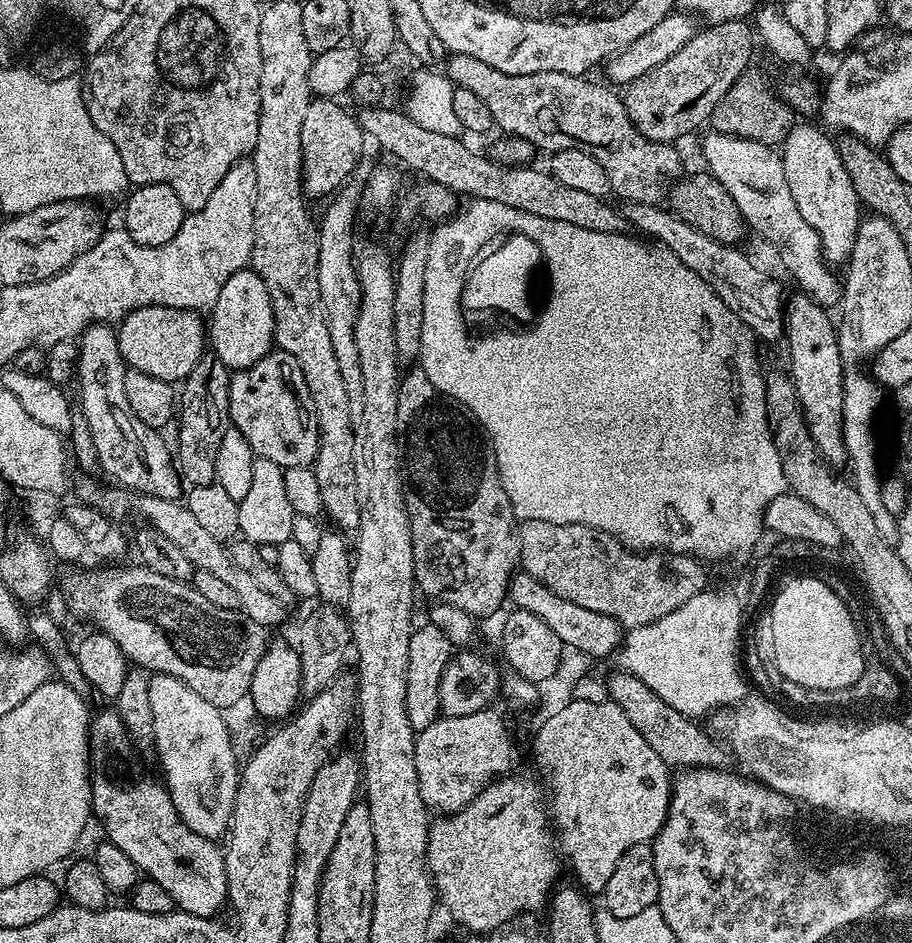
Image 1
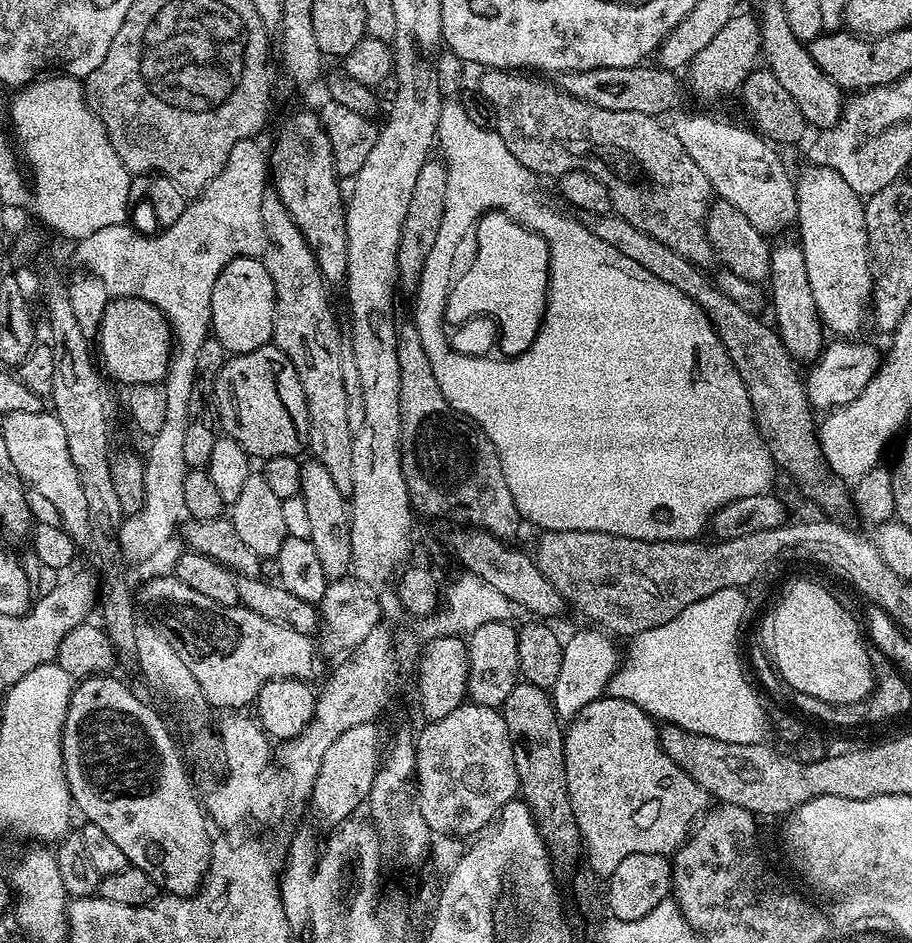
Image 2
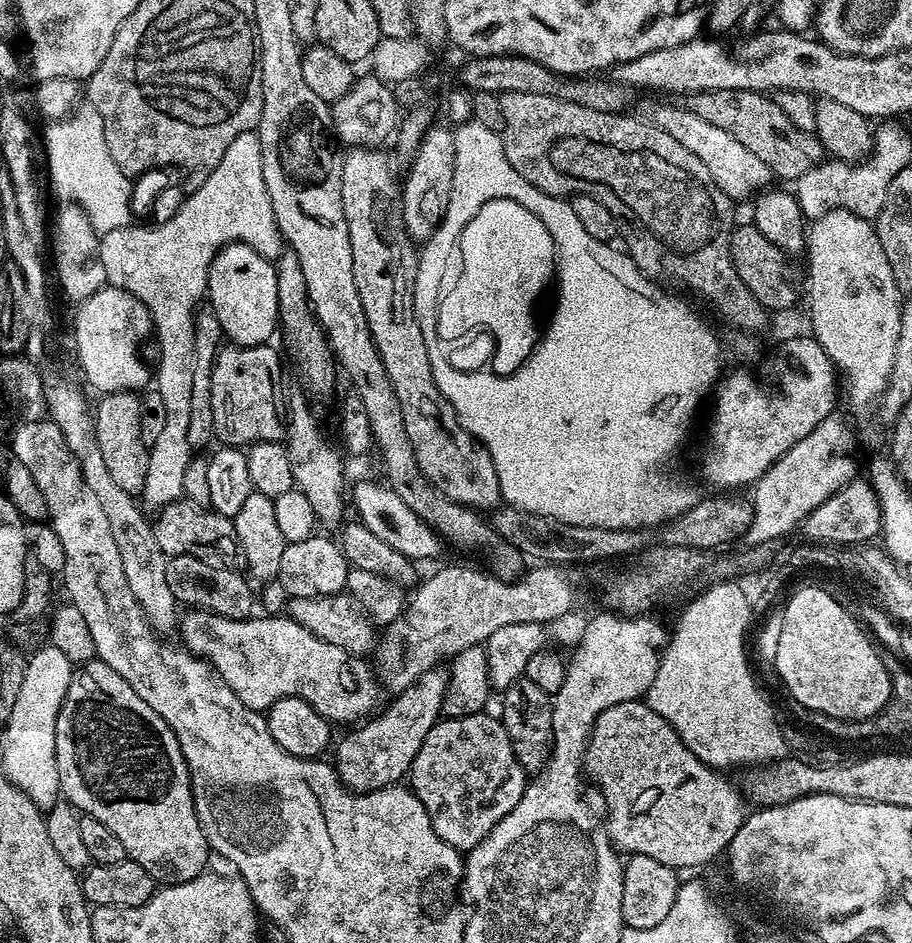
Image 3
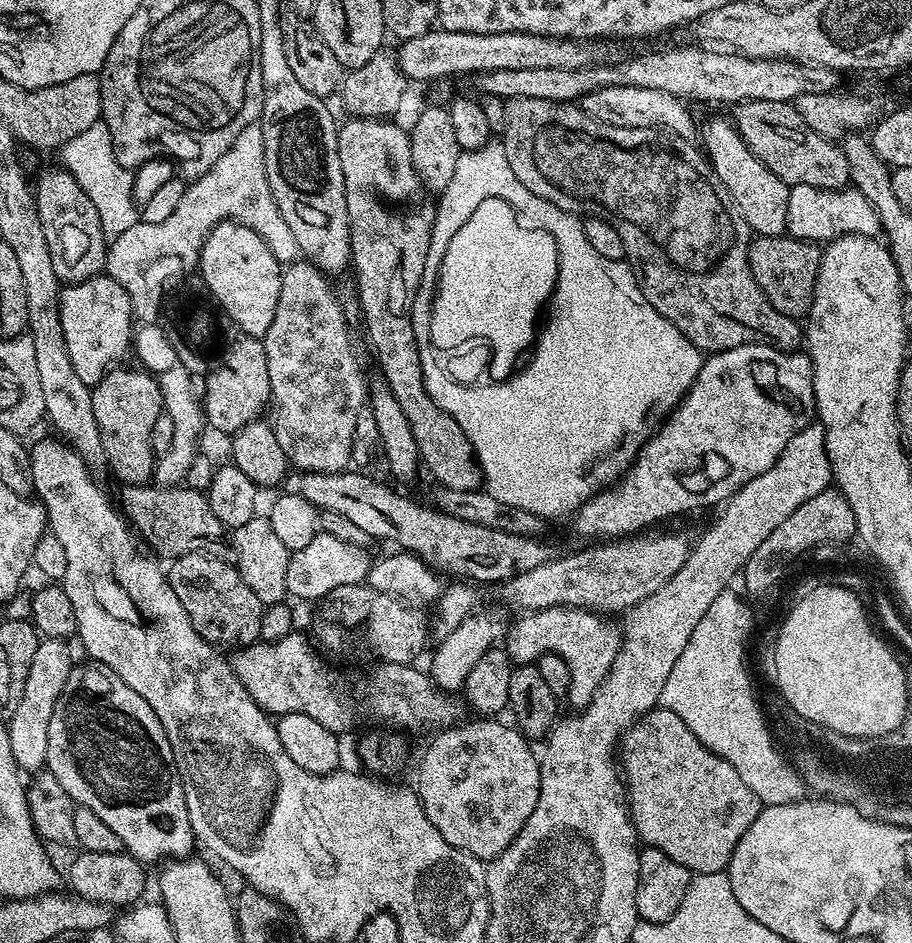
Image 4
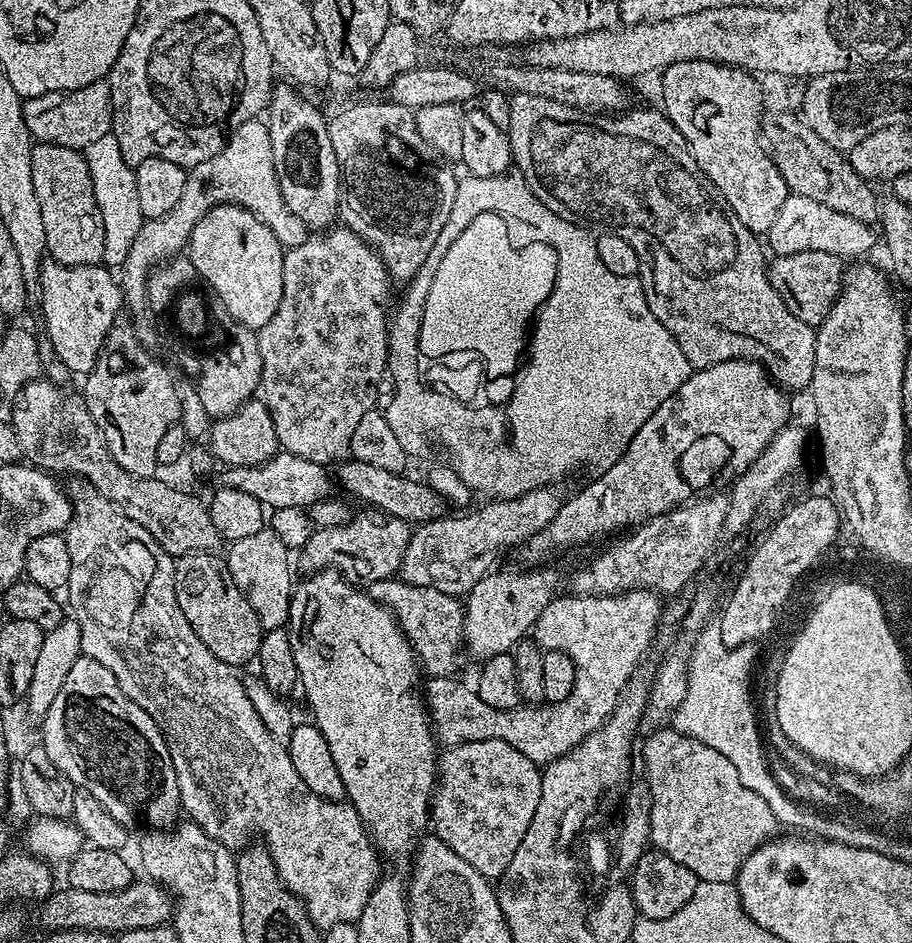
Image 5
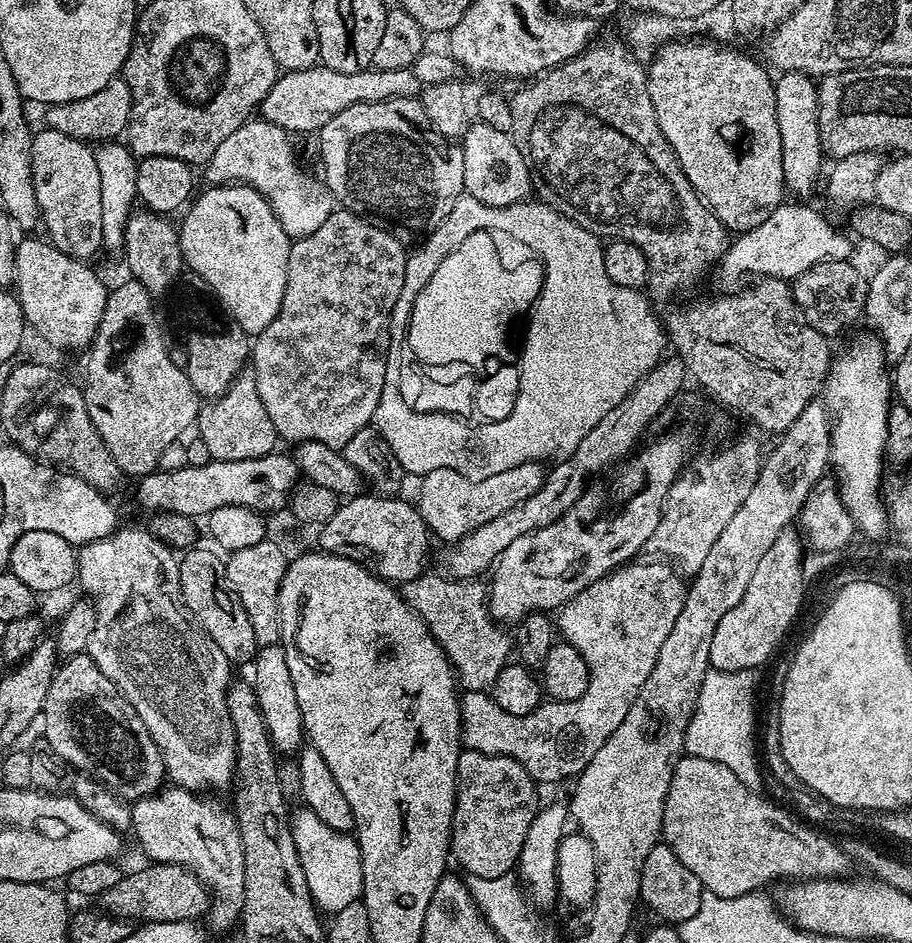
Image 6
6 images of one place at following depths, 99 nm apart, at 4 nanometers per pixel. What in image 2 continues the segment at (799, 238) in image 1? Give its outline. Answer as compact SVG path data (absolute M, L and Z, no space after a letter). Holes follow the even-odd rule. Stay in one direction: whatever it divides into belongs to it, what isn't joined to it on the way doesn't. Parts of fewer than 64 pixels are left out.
M680 116L674 123L676 137L686 146L686 154L698 162L698 170L706 174L712 183L712 191L719 199L730 202L734 210L742 210L754 226L754 230L765 234L780 232L784 227L796 223L796 185L794 176L788 173L786 165L780 161L775 147L751 127L739 128L736 124L727 124L724 120L715 120L712 116Z

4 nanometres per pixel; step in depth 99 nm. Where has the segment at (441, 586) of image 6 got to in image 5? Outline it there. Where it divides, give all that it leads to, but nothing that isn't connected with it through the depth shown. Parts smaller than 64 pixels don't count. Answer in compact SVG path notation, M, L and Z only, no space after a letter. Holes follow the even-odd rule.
M393 578L390 580L379 580L367 585L367 594L374 598L384 607L392 611L393 616L400 623L400 629L404 632L404 637L410 642L410 646L416 652L418 663L429 677L457 675L456 667L460 664L460 650L465 647L464 642L464 613L465 605L457 597L450 594L442 594L442 590L431 588L430 586L414 586L410 582Z

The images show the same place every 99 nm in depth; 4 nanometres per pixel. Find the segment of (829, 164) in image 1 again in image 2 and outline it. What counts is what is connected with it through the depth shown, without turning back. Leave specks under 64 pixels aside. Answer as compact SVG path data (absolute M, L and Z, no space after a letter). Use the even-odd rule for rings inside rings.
M808 166L801 176L795 181L796 185L796 223L795 227L800 228L800 236L798 235L798 243L800 249L804 252L806 258L806 274L810 278L810 290L814 294L814 304L818 306L818 314L820 320L824 323L825 329L829 333L835 334L840 338L856 338L860 331L864 328L864 320L870 316L870 301L872 299L872 260L868 256L868 235L866 234L866 218L864 217L865 201L854 190L850 190L850 186L846 186L846 182L834 170L829 168L821 168L819 166Z

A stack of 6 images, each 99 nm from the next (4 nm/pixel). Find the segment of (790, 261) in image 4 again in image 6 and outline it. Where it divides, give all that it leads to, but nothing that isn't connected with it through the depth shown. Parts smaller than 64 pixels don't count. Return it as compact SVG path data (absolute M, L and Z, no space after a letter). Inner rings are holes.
M831 260L815 264L810 270L791 281L792 297L800 309L806 323L814 326L818 334L835 338L844 332L856 319L864 316L864 307L868 297L867 275L863 276L848 260Z

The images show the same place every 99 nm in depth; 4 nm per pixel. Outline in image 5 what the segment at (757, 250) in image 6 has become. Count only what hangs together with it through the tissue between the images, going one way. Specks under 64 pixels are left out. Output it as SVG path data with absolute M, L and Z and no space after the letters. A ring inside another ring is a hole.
M789 194L786 202L782 202L782 210L778 210L778 218L774 218L774 226L770 226L766 234L766 244L769 249L773 248L776 256L802 254L802 250L826 250L826 254L849 258L864 256L878 244L877 233L871 231L873 229L858 218L847 217L811 198Z

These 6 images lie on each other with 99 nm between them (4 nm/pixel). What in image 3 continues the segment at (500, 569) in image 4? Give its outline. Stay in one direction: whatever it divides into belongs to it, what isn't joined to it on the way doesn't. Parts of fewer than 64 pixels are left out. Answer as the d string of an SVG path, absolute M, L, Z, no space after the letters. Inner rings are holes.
M364 480L353 488L351 485L350 504L351 507L352 504L356 507L356 512L360 515L357 516L359 523L364 524L366 530L370 530L370 534L378 534L382 542L394 546L398 554L406 554L414 562L438 555L442 547L439 534L430 526L426 526L426 522L422 522L422 518L418 518L418 514L414 514L414 510L410 510L410 506L406 506L406 502L402 502L402 498L398 498L398 494L394 494L394 490L389 488L387 483L379 483Z

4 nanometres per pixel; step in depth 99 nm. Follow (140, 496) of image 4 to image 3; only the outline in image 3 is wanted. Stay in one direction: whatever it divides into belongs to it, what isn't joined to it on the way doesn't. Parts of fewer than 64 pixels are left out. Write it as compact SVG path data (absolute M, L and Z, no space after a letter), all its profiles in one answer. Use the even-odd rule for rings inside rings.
M183 498L159 509L155 516L152 524L154 539L158 546L162 546L165 556L193 556L219 562L225 566L236 566L241 563L240 543L236 537L233 517L213 512L211 507L199 508L197 504Z

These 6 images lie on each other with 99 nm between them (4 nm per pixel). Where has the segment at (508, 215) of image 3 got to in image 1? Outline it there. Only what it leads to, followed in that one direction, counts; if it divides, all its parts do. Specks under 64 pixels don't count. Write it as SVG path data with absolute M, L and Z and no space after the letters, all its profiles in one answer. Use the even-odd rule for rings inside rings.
M510 236L501 239L487 254L481 255L480 259L476 262L476 267L468 274L468 281L464 283L464 298L463 305L469 313L472 312L501 312L504 316L509 316L512 320L528 320L531 321L534 316L534 308L532 312L532 279L536 276L536 271L542 268L542 249L536 245L530 238L525 236Z

